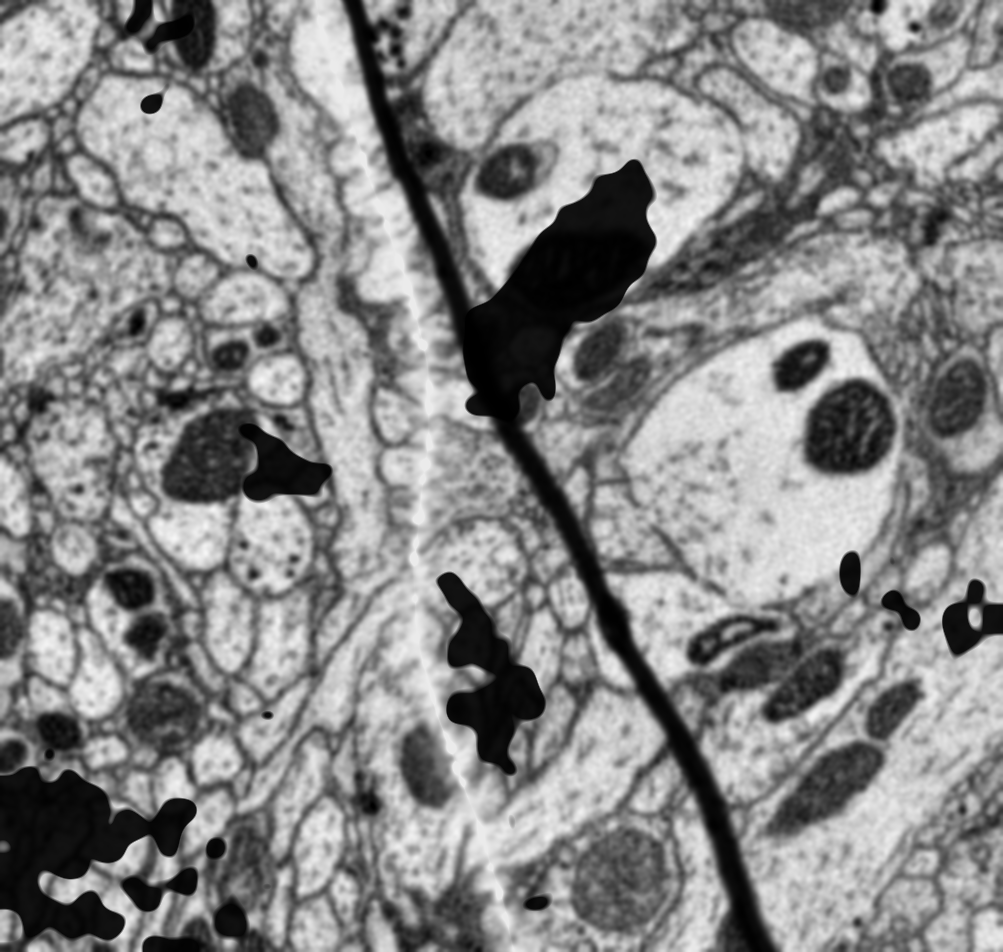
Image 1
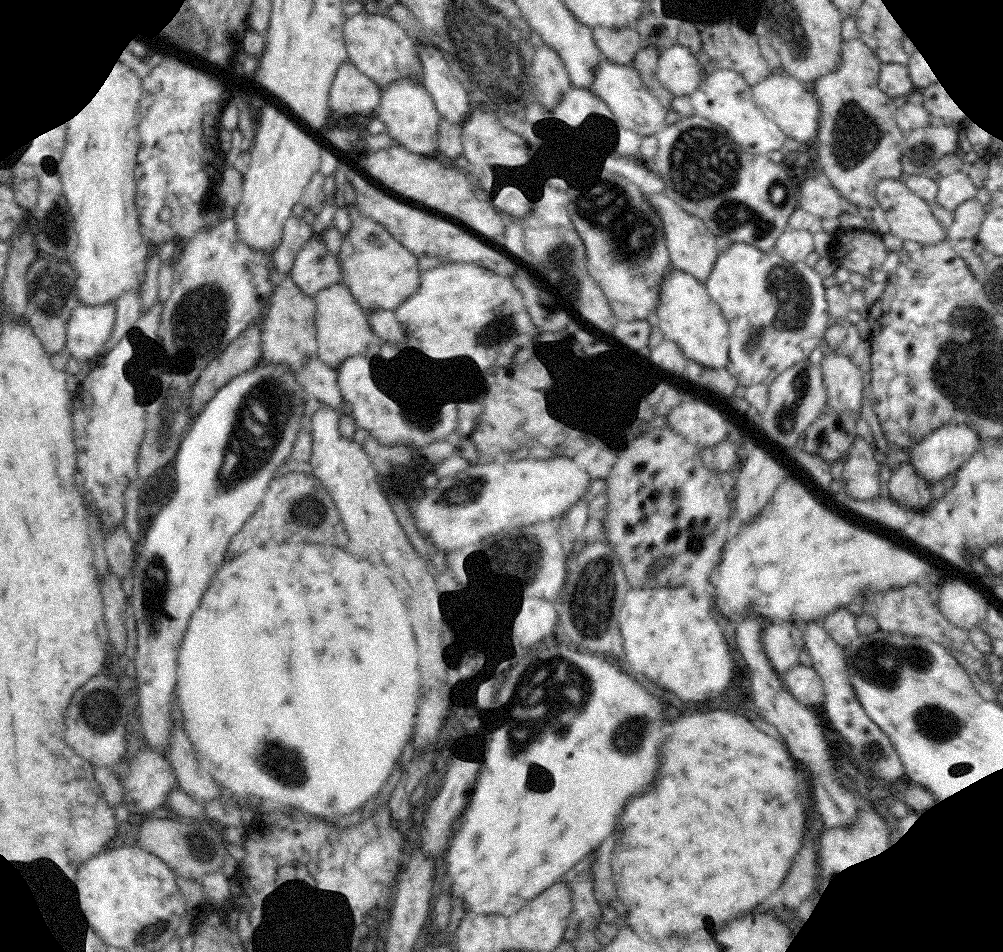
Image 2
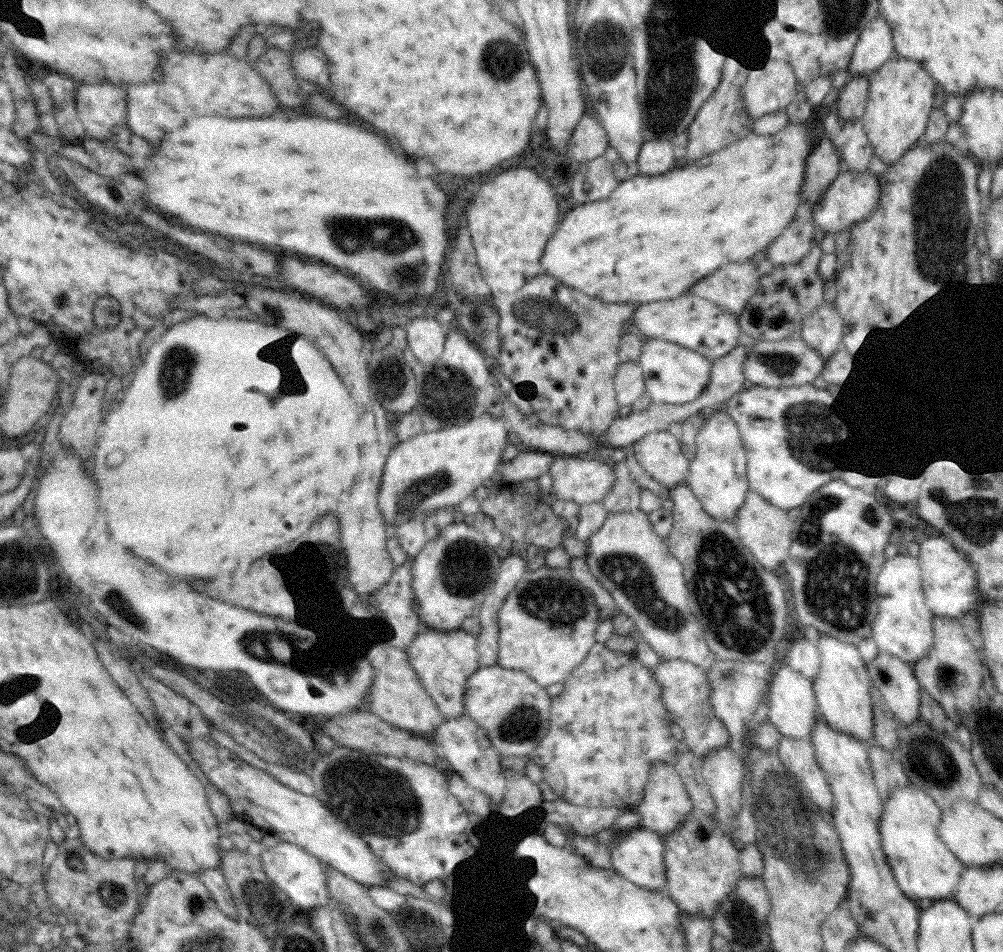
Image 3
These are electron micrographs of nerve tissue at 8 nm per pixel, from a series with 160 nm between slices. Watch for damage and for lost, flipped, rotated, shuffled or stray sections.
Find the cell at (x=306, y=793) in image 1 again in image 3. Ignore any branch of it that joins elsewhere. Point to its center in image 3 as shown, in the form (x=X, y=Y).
(x=684, y=686)

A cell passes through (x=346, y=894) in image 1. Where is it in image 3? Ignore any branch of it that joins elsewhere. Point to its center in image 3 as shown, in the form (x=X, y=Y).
(x=636, y=859)

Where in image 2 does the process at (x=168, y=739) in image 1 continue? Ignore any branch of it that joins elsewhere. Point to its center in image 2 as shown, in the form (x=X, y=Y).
(x=643, y=63)

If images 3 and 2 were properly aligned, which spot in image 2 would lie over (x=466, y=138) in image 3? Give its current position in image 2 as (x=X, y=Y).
(x=684, y=760)

